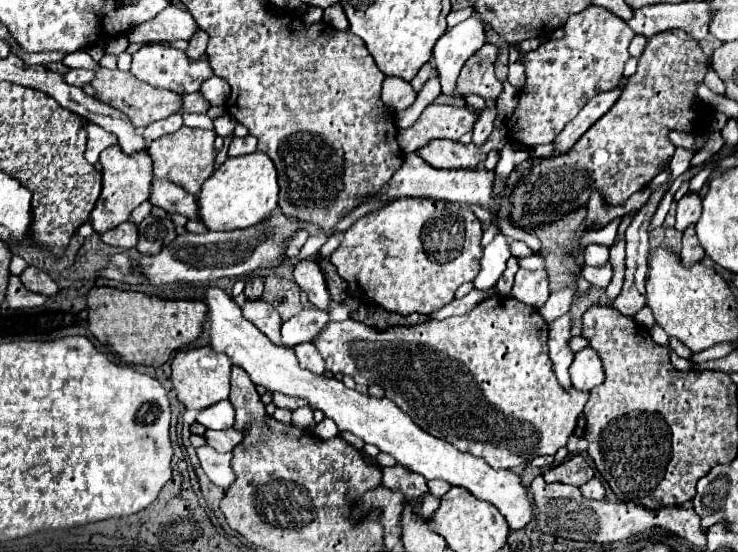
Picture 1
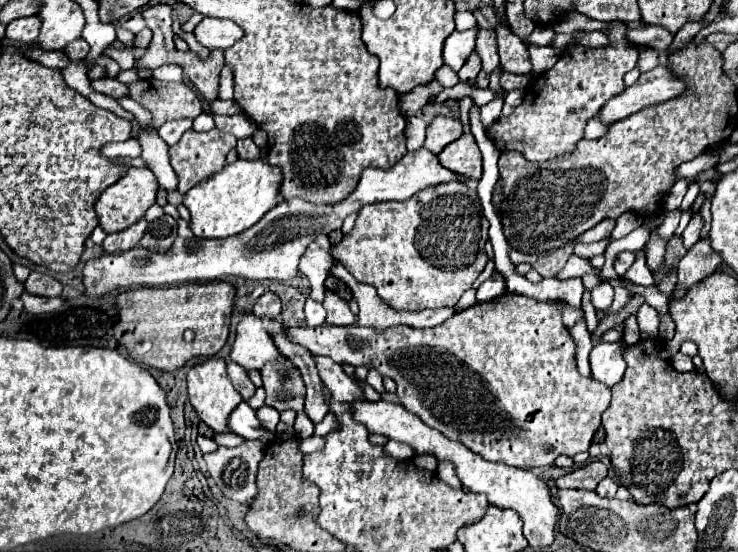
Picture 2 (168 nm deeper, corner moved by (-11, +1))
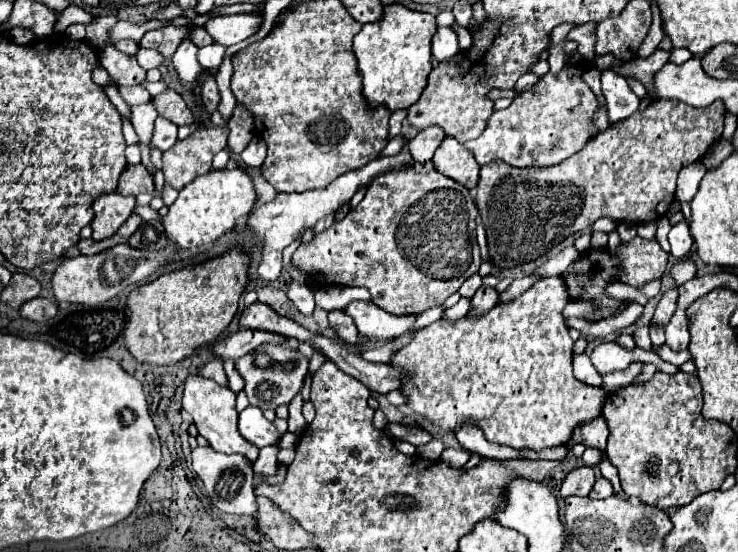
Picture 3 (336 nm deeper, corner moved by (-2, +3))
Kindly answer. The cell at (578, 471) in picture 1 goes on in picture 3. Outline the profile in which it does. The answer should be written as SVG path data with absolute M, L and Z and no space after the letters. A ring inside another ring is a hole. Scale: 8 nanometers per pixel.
M590 466L576 468L576 470L568 472L568 476L562 480L560 494L562 494L562 498L568 498L568 496L588 496L592 486L594 486L594 482L596 482L594 468L590 468Z

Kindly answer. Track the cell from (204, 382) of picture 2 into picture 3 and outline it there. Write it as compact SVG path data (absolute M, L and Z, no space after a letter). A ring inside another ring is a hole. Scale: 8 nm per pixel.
M200 374L196 376L188 376L186 378L186 384L184 384L184 398L182 398L182 408L192 414L194 418L194 424L198 428L198 434L204 436L210 446L218 452L226 452L226 454L244 454L246 458L250 458L252 462L258 458L258 448L250 442L246 442L240 434L238 434L238 428L236 428L236 422L238 422L238 412L234 408L236 404L236 394L226 388L226 386L220 386L216 384L214 380L208 380L208 378L202 378Z

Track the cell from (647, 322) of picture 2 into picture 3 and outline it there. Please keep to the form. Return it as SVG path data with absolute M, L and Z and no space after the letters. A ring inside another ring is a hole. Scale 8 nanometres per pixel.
M640 326L640 328L634 332L634 342L636 342L636 346L640 346L640 348L644 348L644 350L648 350L648 348L652 346L646 326Z

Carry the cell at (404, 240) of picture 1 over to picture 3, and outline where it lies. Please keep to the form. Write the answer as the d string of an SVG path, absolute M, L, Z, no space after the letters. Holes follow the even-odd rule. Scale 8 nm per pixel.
M432 166L426 170L426 168L406 168L406 170L394 170L390 174L382 174L378 178L374 178L374 182L370 182L368 190L366 190L366 196L364 200L346 214L344 220L340 222L334 222L328 230L316 234L308 244L300 244L300 248L294 252L292 256L292 262L302 270L306 272L306 276L314 276L314 274L320 274L324 276L324 280L328 284L336 284L336 286L364 286L370 290L372 294L372 302L376 306L380 306L382 310L386 312L392 312L392 314L420 314L432 306L440 306L444 304L444 300L448 296L452 296L466 278L470 278L474 272L478 272L480 264L482 264L482 258L480 258L480 252L478 252L478 242L476 242L476 218L478 218L478 208L474 206L474 198L470 196L470 192L460 186L456 180L440 174L438 170L434 170Z

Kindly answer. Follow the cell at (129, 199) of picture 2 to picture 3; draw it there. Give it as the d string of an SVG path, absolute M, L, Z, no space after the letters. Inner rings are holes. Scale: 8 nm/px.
M118 192L102 194L98 200L94 200L94 220L92 220L92 238L104 240L110 238L134 212L136 198L134 196L122 196Z

